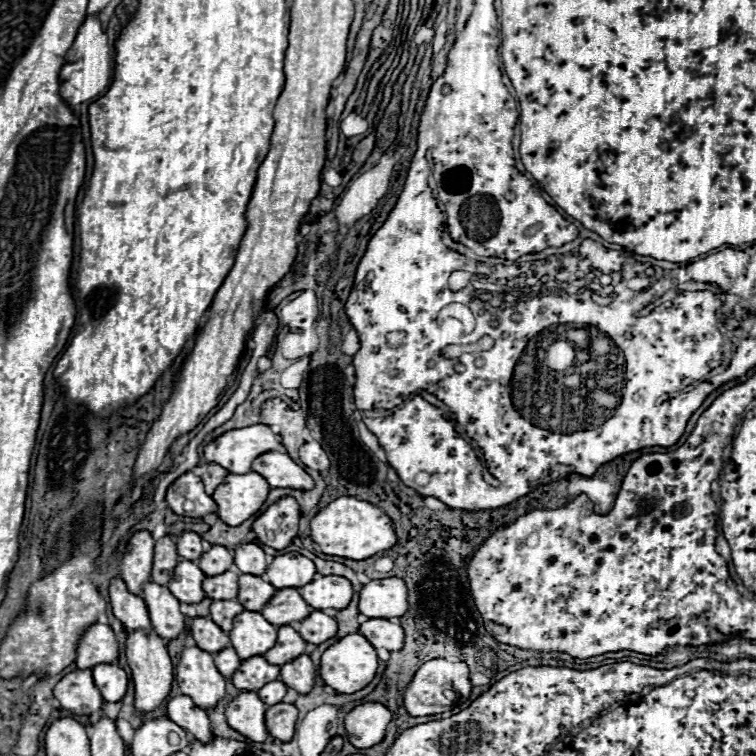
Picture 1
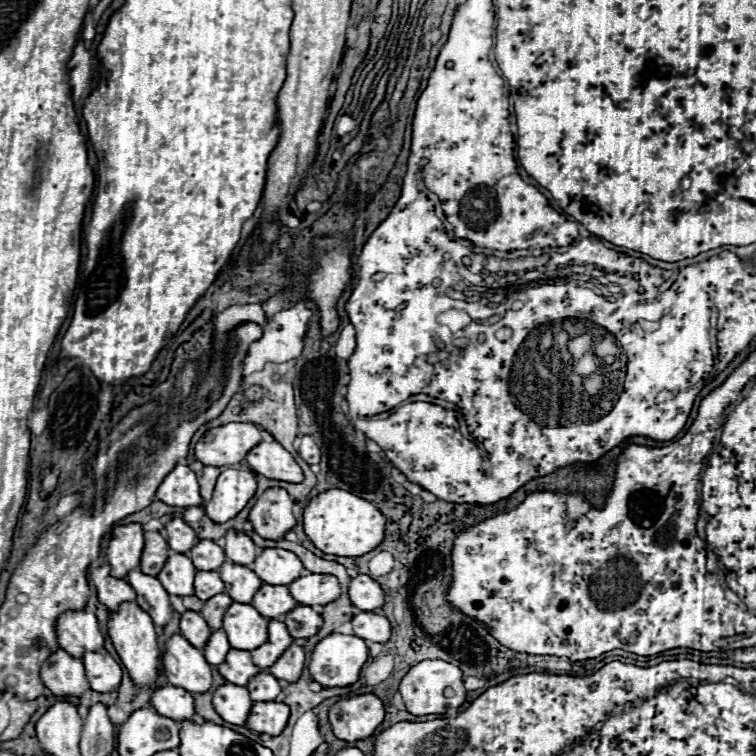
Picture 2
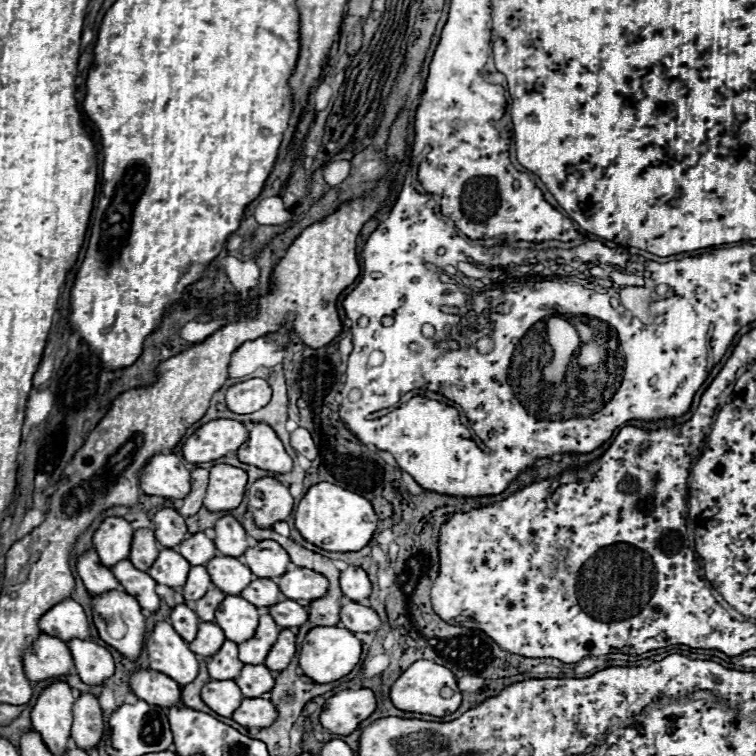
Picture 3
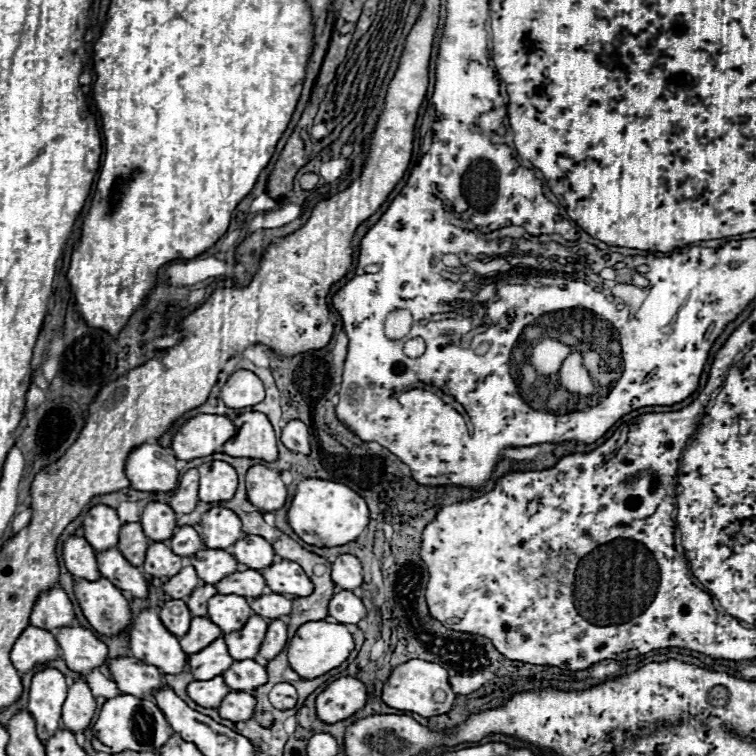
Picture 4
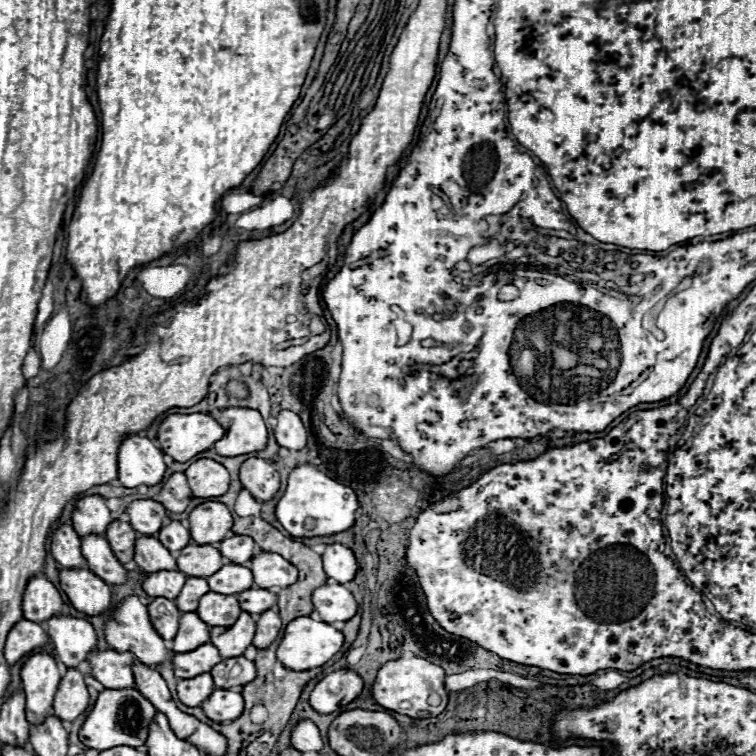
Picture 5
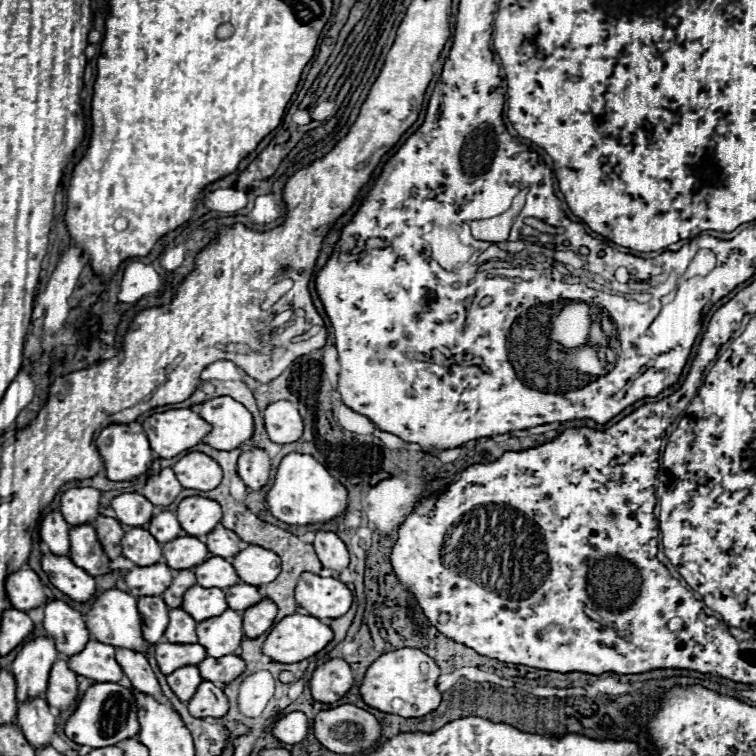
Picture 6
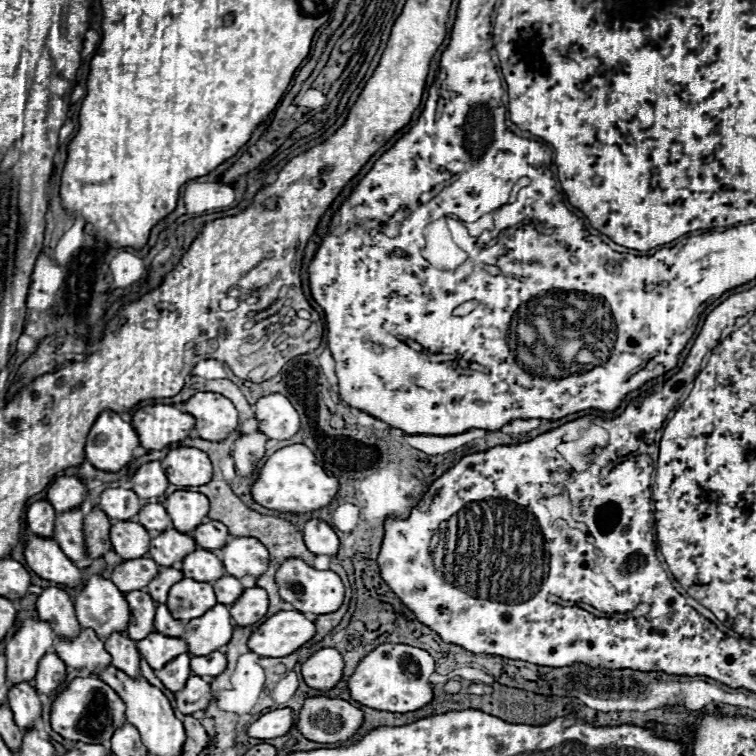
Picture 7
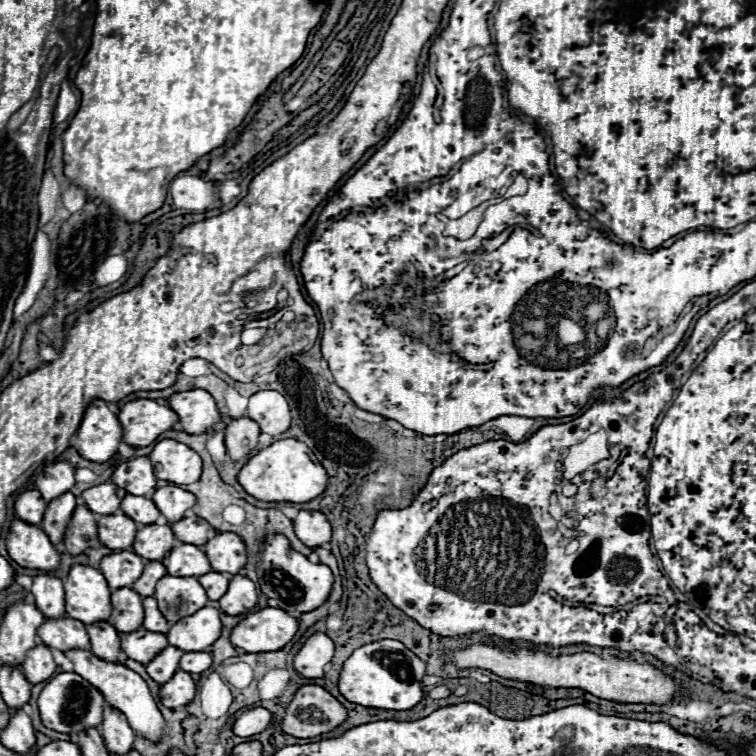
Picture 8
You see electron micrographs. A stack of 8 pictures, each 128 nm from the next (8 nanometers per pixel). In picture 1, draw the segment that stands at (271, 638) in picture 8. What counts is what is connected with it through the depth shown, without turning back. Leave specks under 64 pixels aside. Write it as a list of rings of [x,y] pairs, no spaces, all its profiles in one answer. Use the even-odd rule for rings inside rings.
[[[348,634],[340,638],[334,646],[330,646],[320,660],[320,676],[322,680],[332,686],[340,694],[354,694],[362,688],[366,688],[378,670],[378,656],[374,646],[362,636],[362,634]]]

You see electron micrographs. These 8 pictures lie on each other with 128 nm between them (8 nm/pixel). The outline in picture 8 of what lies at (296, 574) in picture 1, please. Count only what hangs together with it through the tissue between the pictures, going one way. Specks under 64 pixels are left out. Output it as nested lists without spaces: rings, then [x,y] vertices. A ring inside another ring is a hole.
[[[188,512],[182,520],[174,522],[172,530],[178,540],[196,546],[204,546],[212,536],[216,536],[216,530],[206,520],[200,520],[200,516],[194,512]]]

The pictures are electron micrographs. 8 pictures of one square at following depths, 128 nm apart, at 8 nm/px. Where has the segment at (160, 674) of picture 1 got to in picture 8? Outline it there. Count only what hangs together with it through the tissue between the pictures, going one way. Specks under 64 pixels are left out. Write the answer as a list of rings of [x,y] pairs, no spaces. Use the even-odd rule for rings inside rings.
[[[14,518],[6,536],[6,546],[10,558],[22,568],[34,568],[42,572],[54,572],[60,568],[62,554],[38,526]]]

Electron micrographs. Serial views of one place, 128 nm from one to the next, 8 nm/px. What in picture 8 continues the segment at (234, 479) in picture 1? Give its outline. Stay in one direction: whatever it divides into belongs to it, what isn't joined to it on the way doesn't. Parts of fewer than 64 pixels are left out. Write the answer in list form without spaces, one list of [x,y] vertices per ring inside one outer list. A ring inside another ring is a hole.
[[[160,440],[148,458],[152,460],[158,480],[192,484],[202,476],[202,458],[182,442]]]

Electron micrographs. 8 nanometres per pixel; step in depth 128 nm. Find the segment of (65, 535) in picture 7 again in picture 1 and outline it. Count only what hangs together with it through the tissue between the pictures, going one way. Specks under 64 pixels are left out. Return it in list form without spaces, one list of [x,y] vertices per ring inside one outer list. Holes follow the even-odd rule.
[[[144,584],[142,598],[148,606],[152,626],[164,640],[176,640],[186,632],[186,616],[180,612],[180,602],[170,594],[166,586]]]

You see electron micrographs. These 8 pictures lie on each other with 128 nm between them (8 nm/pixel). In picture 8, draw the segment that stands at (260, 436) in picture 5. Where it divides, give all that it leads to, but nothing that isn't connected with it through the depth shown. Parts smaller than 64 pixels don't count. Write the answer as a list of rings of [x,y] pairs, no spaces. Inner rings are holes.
[[[188,390],[168,400],[170,408],[180,416],[180,424],[188,434],[206,434],[222,422],[216,400],[206,390]]]

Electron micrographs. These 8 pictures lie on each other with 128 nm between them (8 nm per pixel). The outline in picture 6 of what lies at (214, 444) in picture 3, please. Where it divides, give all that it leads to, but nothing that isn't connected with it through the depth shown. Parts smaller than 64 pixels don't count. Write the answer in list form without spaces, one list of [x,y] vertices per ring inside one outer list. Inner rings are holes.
[[[168,410],[146,418],[142,424],[150,448],[158,458],[174,458],[202,444],[212,426],[192,410]]]

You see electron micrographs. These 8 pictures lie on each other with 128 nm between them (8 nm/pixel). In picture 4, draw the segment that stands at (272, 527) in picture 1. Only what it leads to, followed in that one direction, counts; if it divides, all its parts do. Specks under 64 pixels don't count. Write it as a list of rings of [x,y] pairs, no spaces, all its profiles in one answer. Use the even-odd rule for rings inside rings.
[[[252,466],[246,474],[248,500],[258,512],[278,512],[286,504],[286,486],[282,478],[264,466]]]

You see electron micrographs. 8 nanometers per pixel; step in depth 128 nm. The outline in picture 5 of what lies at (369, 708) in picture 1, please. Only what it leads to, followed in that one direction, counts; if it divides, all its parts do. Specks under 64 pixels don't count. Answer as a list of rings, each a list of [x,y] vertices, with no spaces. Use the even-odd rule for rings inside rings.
[[[348,668],[336,670],[316,684],[310,694],[310,706],[318,714],[332,714],[340,710],[340,706],[346,706],[356,700],[362,692],[362,686],[364,682],[356,672]]]

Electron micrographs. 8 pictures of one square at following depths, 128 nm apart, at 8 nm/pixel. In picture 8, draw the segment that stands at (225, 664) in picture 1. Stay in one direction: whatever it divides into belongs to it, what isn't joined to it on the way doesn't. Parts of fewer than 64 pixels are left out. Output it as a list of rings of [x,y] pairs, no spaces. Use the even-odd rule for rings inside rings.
[[[144,598],[144,628],[148,628],[150,632],[164,632],[164,634],[170,628],[168,620],[158,610],[156,598]]]

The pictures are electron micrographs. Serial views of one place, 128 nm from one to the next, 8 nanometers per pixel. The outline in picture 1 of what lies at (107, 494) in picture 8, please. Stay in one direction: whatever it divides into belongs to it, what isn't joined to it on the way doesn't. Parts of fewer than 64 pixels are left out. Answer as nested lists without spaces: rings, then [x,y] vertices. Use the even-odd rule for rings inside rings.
[[[184,532],[178,540],[178,554],[184,560],[200,560],[200,556],[204,554],[202,548],[202,538],[196,532]]]

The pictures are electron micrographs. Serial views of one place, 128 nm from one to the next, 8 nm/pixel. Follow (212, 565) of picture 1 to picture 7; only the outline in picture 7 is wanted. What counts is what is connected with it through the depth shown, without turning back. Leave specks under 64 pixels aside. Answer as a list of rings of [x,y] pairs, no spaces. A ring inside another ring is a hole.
[[[162,504],[142,506],[142,510],[138,514],[138,522],[144,524],[144,528],[148,528],[150,532],[156,530],[156,534],[162,534],[164,530],[172,528],[172,520],[170,520],[170,516]]]

